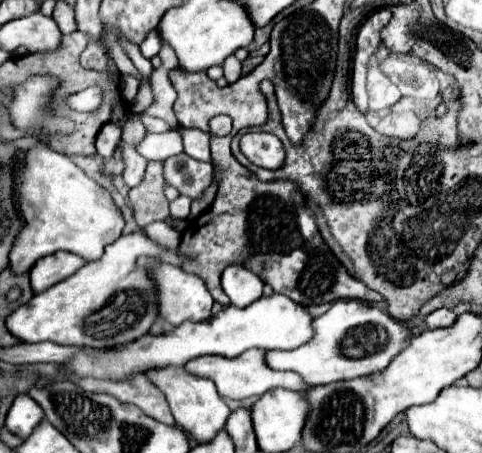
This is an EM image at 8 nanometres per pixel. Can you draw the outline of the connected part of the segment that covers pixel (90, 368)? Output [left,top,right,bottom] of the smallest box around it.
[65,294,313,380]

